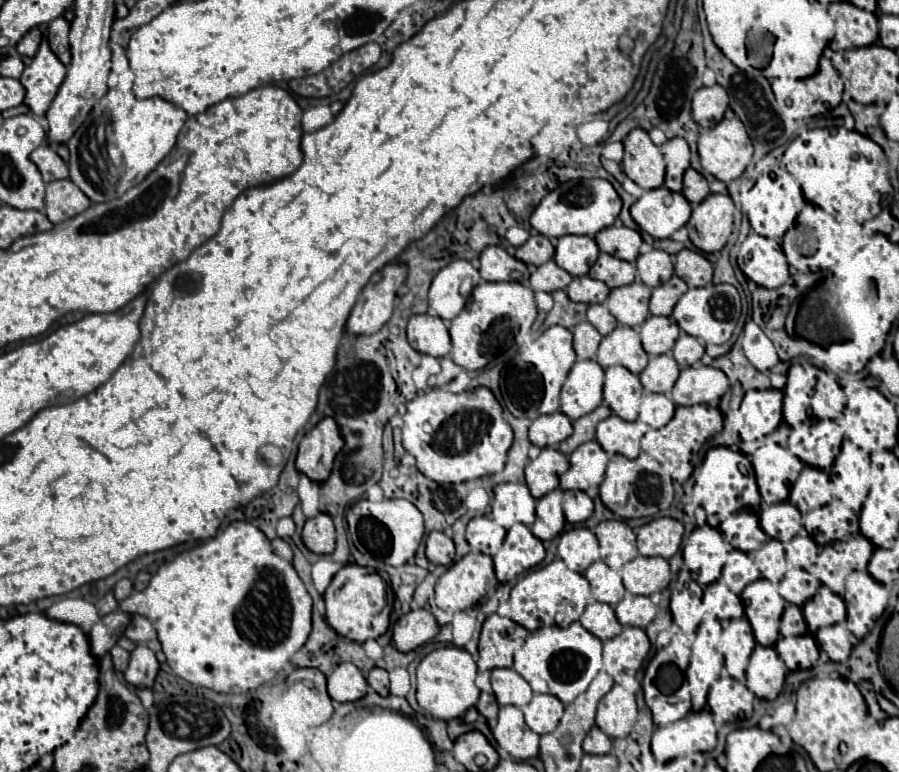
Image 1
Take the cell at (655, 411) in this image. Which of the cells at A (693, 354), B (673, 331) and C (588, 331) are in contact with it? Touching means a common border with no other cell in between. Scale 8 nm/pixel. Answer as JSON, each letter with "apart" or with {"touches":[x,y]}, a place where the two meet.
{"A":"apart","B":"apart","C":"apart"}

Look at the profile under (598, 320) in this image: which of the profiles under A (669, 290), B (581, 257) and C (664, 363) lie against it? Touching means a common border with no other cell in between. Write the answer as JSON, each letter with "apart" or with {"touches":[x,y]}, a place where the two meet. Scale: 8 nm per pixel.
{"A":"apart","B":"apart","C":"apart"}

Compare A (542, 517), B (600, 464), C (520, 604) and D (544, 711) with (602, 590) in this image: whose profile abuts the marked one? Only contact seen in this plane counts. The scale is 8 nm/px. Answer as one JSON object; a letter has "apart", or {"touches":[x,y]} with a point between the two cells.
{"A":"apart","B":"apart","C":{"touches":[587,584]},"D":"apart"}

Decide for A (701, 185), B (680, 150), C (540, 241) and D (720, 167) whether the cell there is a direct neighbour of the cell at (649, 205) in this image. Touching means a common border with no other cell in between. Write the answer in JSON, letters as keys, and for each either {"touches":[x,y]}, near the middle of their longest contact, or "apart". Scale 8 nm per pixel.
{"A":{"touches":[686,198]},"B":{"touches":[671,190]},"C":"apart","D":"apart"}

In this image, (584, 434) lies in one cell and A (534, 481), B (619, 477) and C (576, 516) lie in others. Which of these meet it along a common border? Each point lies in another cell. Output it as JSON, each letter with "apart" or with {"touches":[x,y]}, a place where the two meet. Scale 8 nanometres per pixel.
{"A":{"touches":[561,451]},"B":"apart","C":"apart"}

